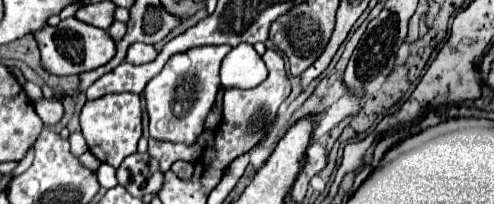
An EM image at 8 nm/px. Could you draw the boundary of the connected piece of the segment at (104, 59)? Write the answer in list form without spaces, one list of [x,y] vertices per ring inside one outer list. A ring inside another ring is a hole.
[[[77,18],[61,20],[61,24],[57,28],[45,26],[43,30],[35,32],[35,38],[37,38],[39,50],[41,50],[43,68],[49,74],[57,74],[57,76],[83,74],[87,70],[99,68],[101,64],[107,64],[115,54],[115,42],[111,40],[111,36],[105,30],[79,22]]]

